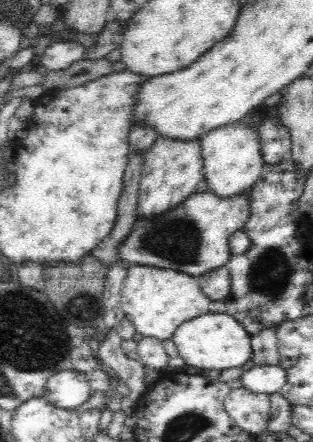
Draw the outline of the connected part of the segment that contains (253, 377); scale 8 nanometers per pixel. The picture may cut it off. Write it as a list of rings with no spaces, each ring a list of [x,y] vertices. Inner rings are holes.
[[[257,365],[241,375],[244,389],[252,393],[276,393],[285,384],[285,371],[278,365]]]

